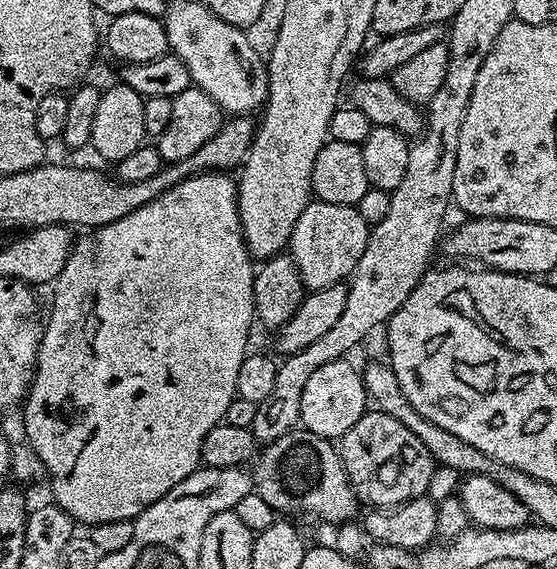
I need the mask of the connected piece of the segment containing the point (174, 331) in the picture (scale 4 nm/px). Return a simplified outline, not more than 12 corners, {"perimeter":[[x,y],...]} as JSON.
{"perimeter":[[195,173],[75,240],[28,439],[133,521],[238,396],[255,262]]}

